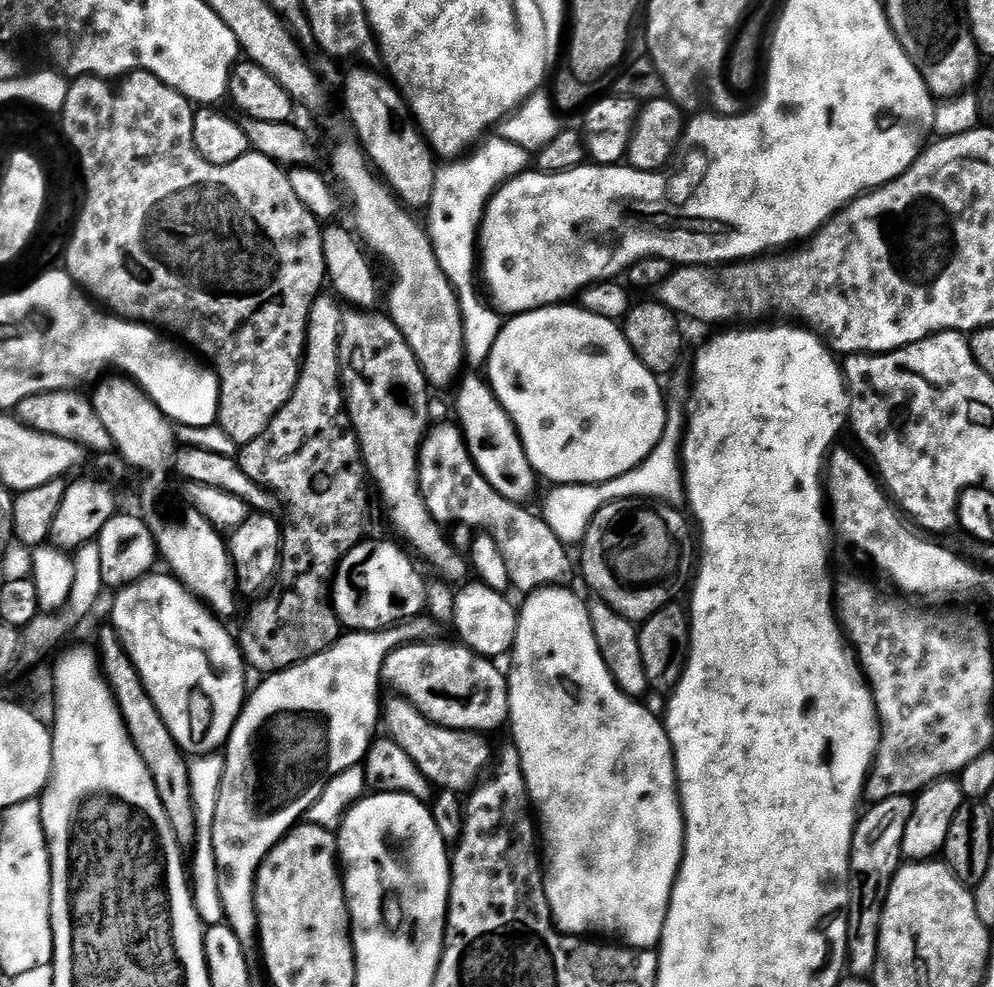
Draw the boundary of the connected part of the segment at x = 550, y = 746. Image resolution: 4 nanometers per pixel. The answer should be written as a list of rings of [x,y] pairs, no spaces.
[[[553,586],[550,588],[540,588],[537,592],[527,593],[523,597],[524,605],[521,603],[518,608],[516,617],[516,640],[512,644],[510,653],[510,661],[512,660],[512,669],[507,669],[506,675],[508,678],[508,697],[510,698],[510,706],[508,707],[508,724],[512,728],[511,743],[515,744],[520,761],[522,762],[522,774],[526,778],[526,786],[528,787],[528,797],[532,800],[535,819],[538,821],[538,836],[542,841],[542,871],[544,873],[544,893],[548,899],[548,905],[552,911],[552,920],[556,923],[556,927],[561,933],[566,936],[583,936],[596,934],[592,932],[601,932],[604,938],[615,938],[617,941],[623,942],[627,947],[637,950],[652,950],[657,947],[662,938],[662,930],[664,923],[668,917],[668,907],[670,906],[670,898],[672,891],[676,885],[676,876],[680,872],[680,863],[684,861],[684,812],[680,808],[680,790],[676,783],[676,759],[672,753],[672,743],[668,737],[668,730],[664,726],[663,719],[659,715],[655,716],[648,708],[643,708],[640,705],[639,699],[628,696],[614,682],[614,678],[610,674],[610,670],[606,670],[606,662],[602,662],[602,654],[598,650],[598,642],[594,642],[594,626],[590,626],[590,614],[588,613],[587,603],[582,599],[579,600],[574,593],[568,589],[568,586]]]

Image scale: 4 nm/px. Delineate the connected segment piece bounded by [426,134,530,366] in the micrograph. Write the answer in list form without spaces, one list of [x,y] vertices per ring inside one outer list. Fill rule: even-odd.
[[[499,134],[492,135],[481,139],[467,154],[449,159],[437,167],[434,194],[430,194],[430,202],[426,209],[426,231],[432,240],[438,266],[442,266],[442,274],[446,274],[452,289],[456,291],[464,331],[465,361],[469,365],[480,366],[487,365],[502,327],[501,313],[486,300],[484,304],[483,298],[476,293],[480,223],[484,220],[484,212],[488,203],[492,201],[492,195],[506,181],[521,176],[530,168],[528,150],[504,140]]]

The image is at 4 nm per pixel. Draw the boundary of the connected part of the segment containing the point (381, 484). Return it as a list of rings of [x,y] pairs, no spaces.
[[[345,311],[344,334],[340,337],[340,378],[344,385],[348,416],[352,420],[352,428],[356,431],[360,443],[360,453],[364,456],[364,467],[368,469],[375,491],[376,488],[380,491],[380,500],[388,511],[389,522],[396,527],[397,534],[401,536],[399,539],[417,557],[420,555],[446,583],[460,586],[469,579],[469,561],[451,544],[445,529],[430,514],[424,496],[420,493],[420,445],[423,444],[430,428],[430,423],[428,424],[430,385],[418,366],[418,358],[414,358],[414,350],[410,350],[398,326],[387,315],[374,315],[376,314],[371,314],[369,311]]]

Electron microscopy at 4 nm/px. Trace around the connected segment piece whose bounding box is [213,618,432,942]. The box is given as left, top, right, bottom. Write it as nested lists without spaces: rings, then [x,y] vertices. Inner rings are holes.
[[[425,618],[407,620],[404,624],[398,624],[395,628],[383,628],[381,632],[353,632],[345,631],[336,643],[331,644],[322,654],[314,654],[314,658],[306,658],[294,666],[290,666],[284,672],[274,672],[263,677],[264,680],[256,689],[251,689],[244,708],[240,712],[232,732],[228,735],[228,743],[223,749],[224,773],[222,774],[221,788],[217,794],[217,804],[214,810],[213,844],[214,855],[217,858],[218,890],[221,894],[221,902],[224,907],[224,919],[228,927],[238,934],[238,938],[245,942],[255,941],[258,936],[258,917],[256,914],[256,875],[262,866],[264,859],[268,857],[268,851],[274,847],[283,836],[287,836],[297,824],[305,819],[307,812],[314,806],[316,800],[323,794],[326,781],[334,776],[342,774],[350,767],[359,765],[372,747],[374,737],[378,732],[378,725],[382,720],[382,673],[386,658],[395,650],[405,644],[415,644],[423,641],[432,632],[432,624]]]

